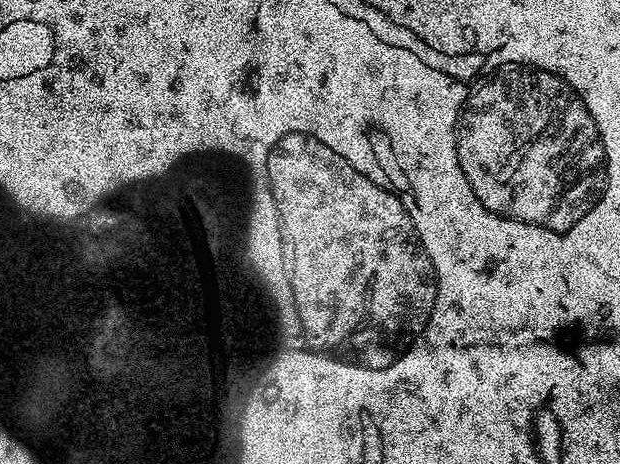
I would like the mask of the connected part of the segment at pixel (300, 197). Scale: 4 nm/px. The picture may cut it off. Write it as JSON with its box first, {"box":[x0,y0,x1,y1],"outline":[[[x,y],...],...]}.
{"box":[267,132,435,368],"outline":[[[295,132],[292,136],[281,138],[275,148],[267,155],[267,181],[271,187],[271,201],[277,206],[279,228],[283,232],[286,255],[289,257],[289,275],[291,277],[291,300],[295,304],[295,312],[299,315],[299,324],[303,327],[303,336],[308,340],[316,353],[326,354],[331,358],[342,358],[352,364],[363,364],[367,368],[384,368],[393,360],[399,359],[416,340],[420,339],[427,320],[435,305],[435,268],[431,265],[429,254],[419,243],[419,236],[411,221],[411,216],[399,197],[387,188],[377,186],[377,182],[369,182],[365,174],[353,170],[341,154],[333,154],[325,142],[312,136]]]}

